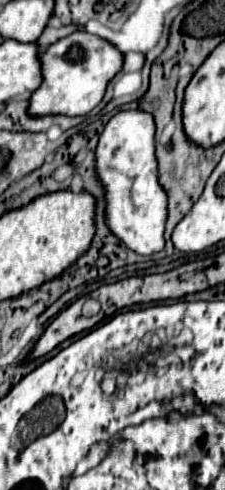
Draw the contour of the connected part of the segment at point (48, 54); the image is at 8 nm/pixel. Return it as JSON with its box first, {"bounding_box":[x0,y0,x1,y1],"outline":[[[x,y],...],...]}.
{"bounding_box":[30,31,124,117],"outline":[[[76,31],[42,51],[42,85],[30,99],[30,113],[34,117],[62,113],[62,115],[86,115],[104,97],[110,79],[122,71],[124,53],[110,41],[92,35],[88,31]]]}

